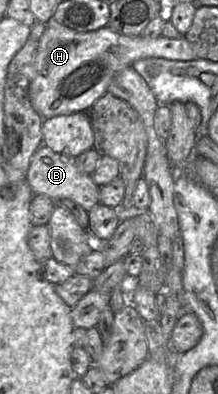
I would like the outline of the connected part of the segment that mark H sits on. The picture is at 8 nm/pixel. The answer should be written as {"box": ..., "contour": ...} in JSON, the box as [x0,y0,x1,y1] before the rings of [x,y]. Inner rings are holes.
{"box":[29,19,197,119],"contour":[[[51,19],[39,40],[29,97],[43,119],[75,112],[87,112],[108,91],[112,79],[123,69],[149,57],[189,61],[197,59],[189,42],[181,36],[130,37],[108,27],[78,32]]]}

